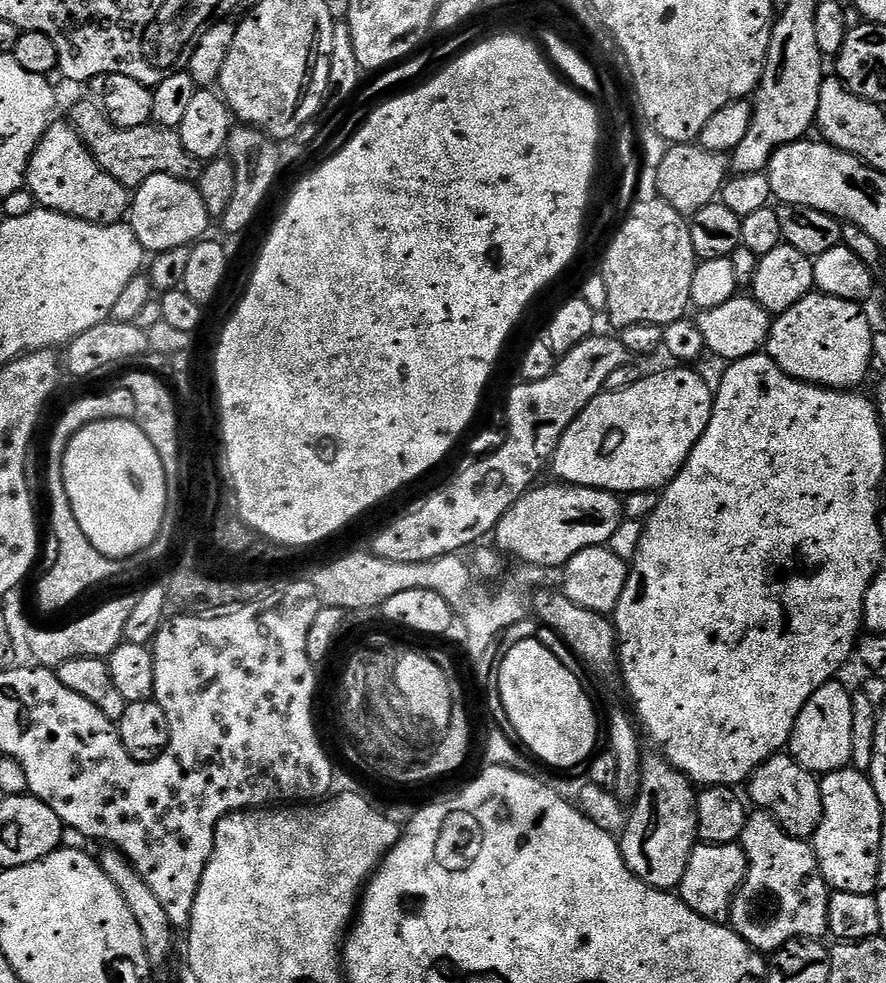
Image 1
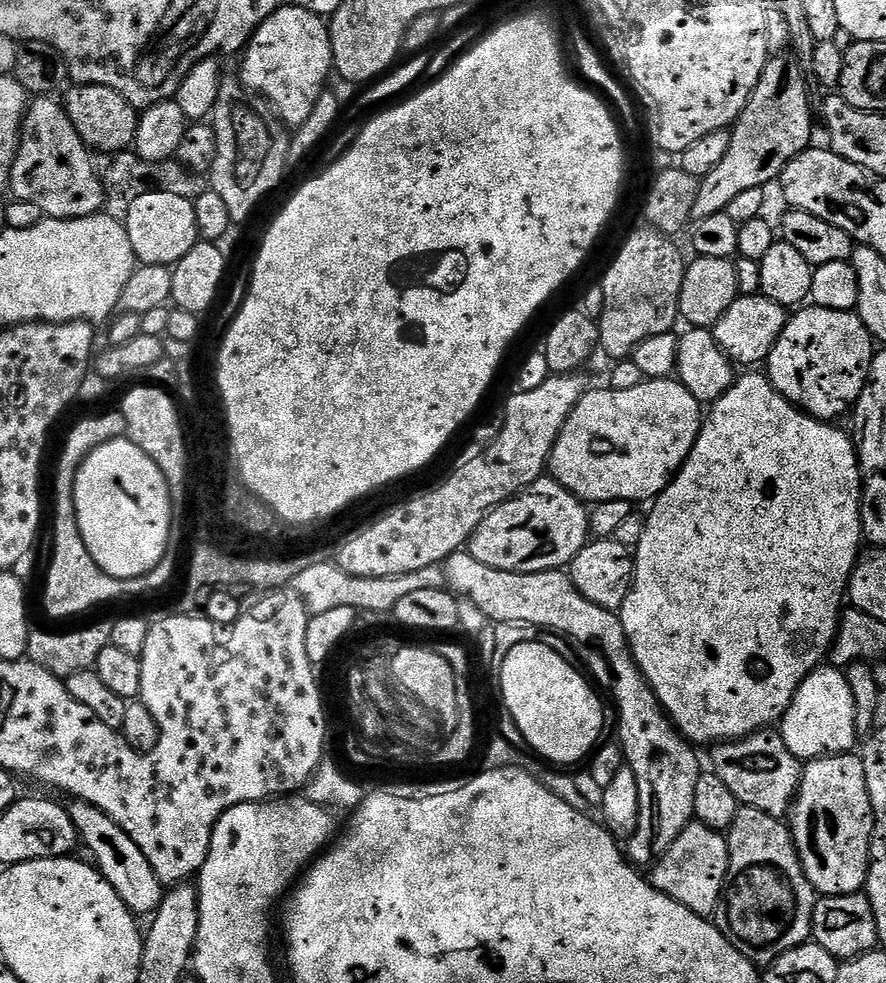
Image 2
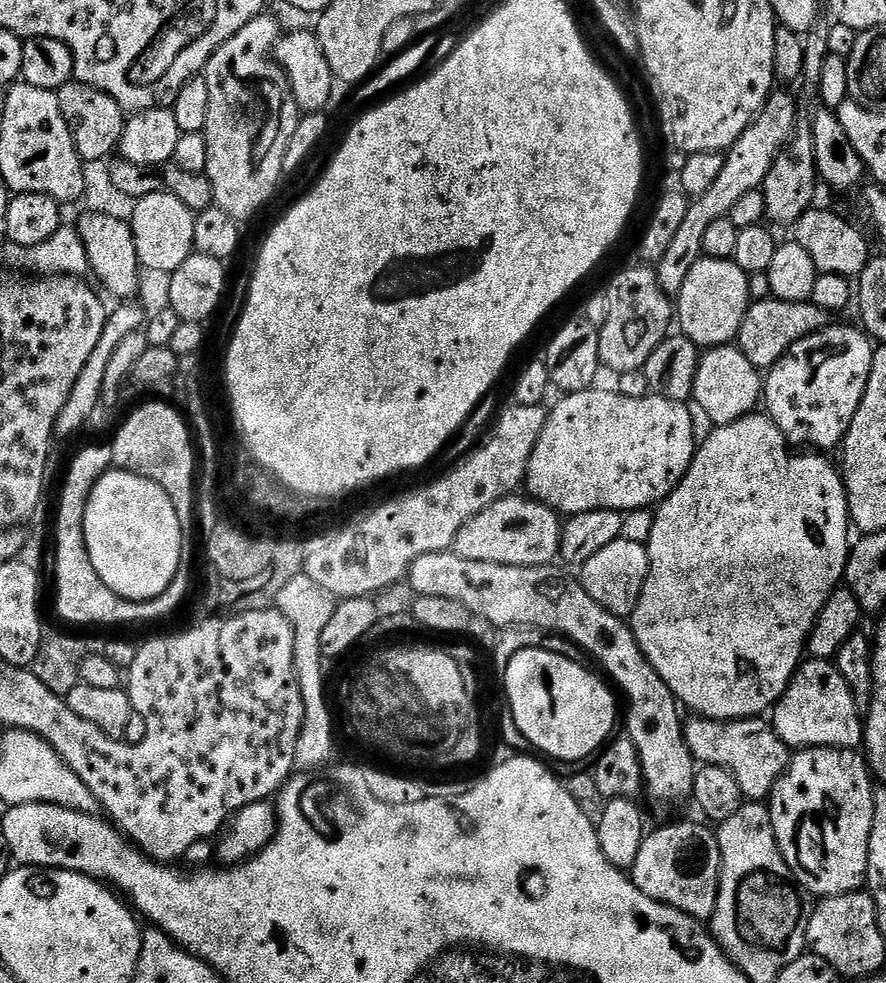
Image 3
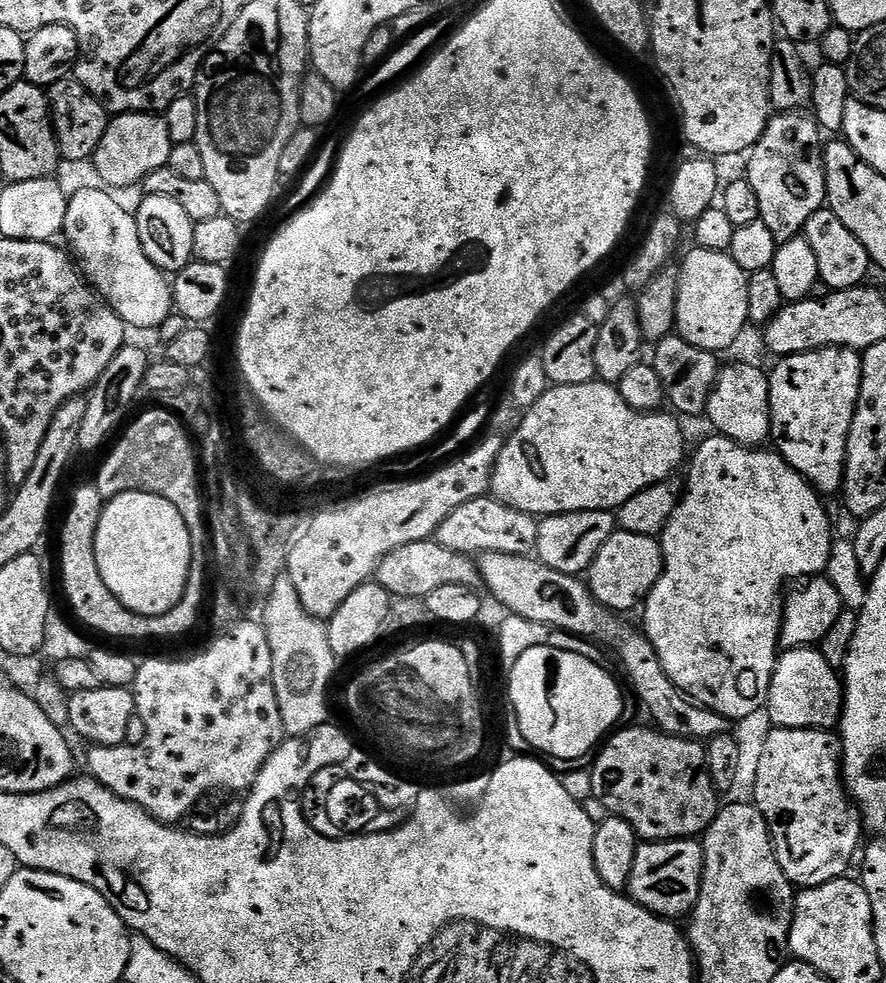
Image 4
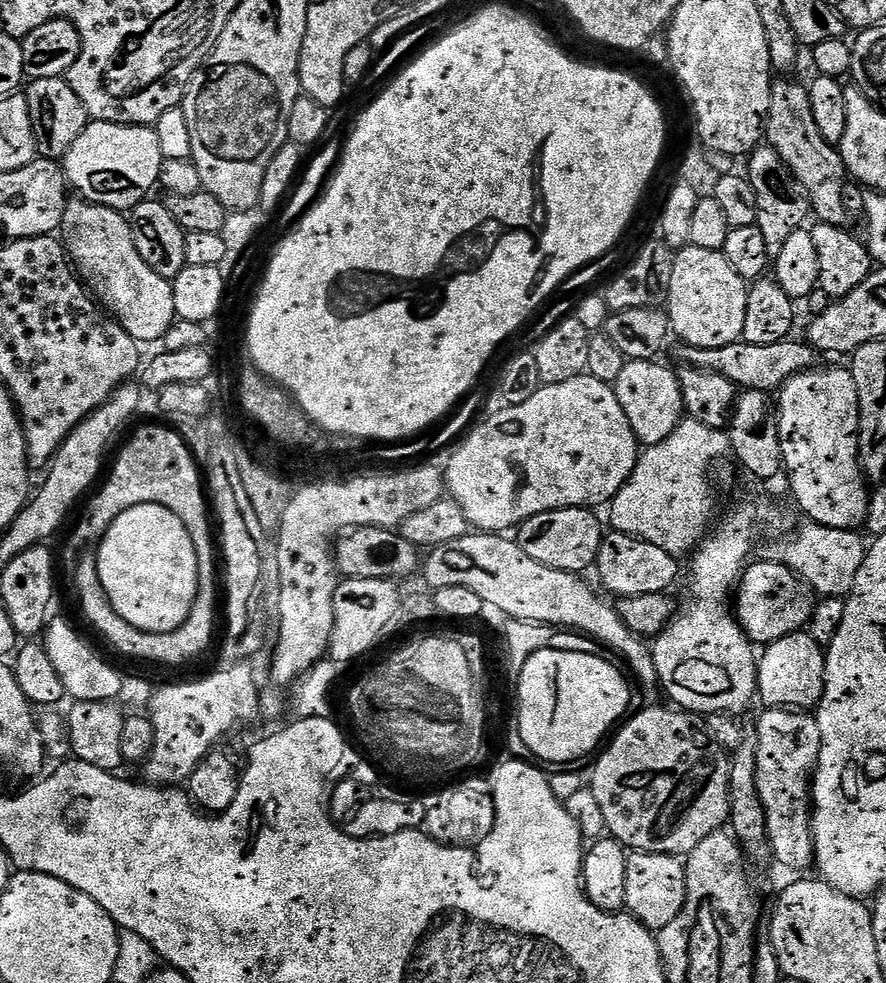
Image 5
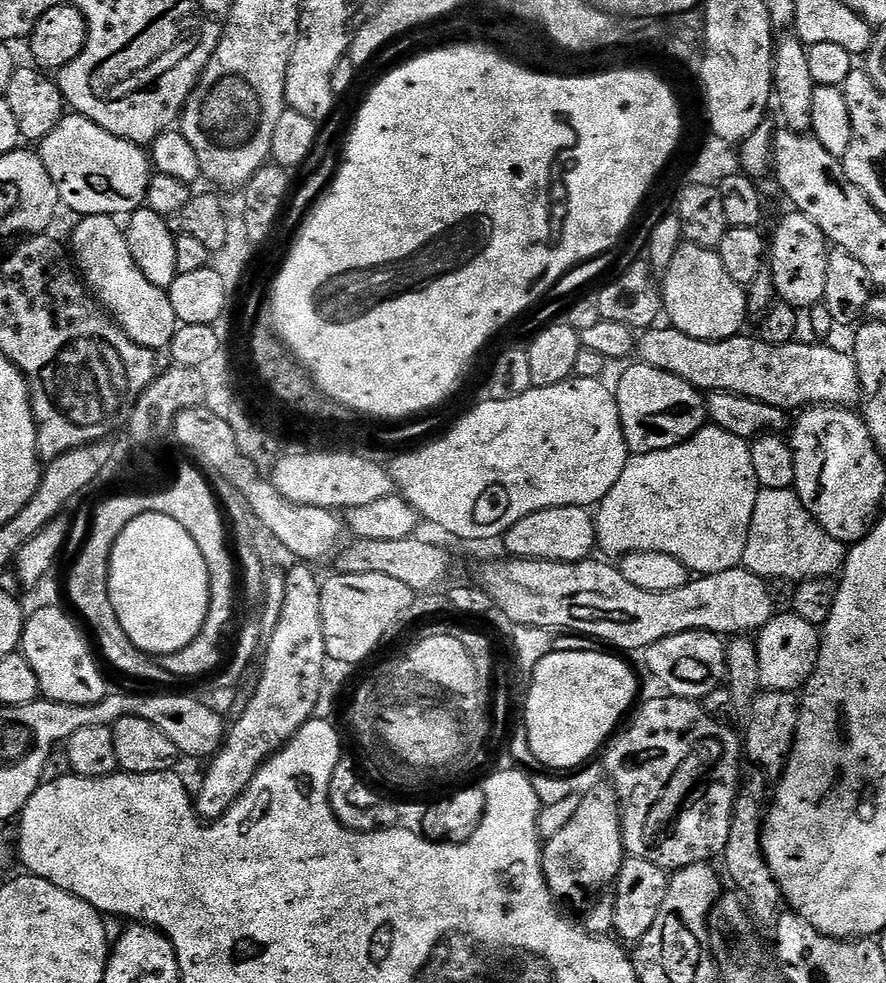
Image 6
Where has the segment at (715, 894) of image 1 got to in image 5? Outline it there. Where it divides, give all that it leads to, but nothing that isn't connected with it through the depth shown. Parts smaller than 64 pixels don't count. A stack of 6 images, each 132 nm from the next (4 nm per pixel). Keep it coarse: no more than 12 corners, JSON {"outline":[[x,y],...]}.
{"outline":[[632,852],[625,909],[654,934],[686,902],[685,861]]}

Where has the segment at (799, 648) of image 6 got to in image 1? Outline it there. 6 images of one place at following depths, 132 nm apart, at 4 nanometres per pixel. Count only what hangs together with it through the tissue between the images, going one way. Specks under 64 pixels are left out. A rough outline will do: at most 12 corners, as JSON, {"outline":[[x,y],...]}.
{"outline":[[828,680],[786,748],[807,772],[851,765],[852,692]]}

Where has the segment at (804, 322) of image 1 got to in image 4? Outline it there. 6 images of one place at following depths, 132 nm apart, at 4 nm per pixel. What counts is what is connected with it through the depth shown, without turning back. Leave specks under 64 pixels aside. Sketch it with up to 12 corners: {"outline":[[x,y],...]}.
{"outline":[[861,353],[783,357],[768,377],[775,451],[839,493]]}

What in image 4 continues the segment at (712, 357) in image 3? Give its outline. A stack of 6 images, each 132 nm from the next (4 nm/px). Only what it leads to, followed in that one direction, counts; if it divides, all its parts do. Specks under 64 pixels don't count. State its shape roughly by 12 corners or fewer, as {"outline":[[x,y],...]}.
{"outline":[[721,367],[706,420],[742,448],[772,434],[769,373]]}

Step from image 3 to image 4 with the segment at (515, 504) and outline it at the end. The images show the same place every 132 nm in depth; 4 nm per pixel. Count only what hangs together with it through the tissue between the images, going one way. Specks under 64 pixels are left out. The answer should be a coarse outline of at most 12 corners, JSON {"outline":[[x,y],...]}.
{"outline":[[485,494],[434,539],[469,558],[531,557],[537,517]]}

